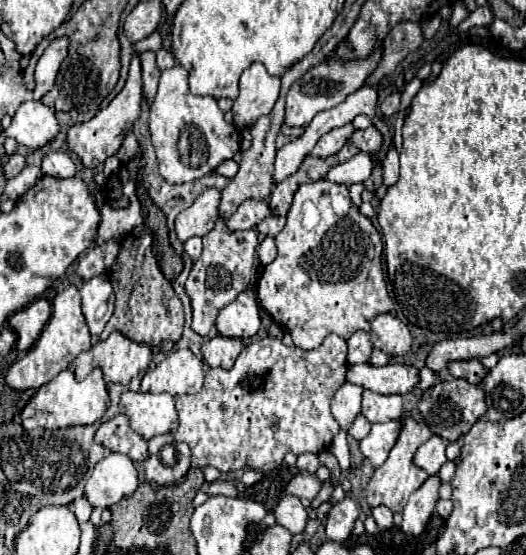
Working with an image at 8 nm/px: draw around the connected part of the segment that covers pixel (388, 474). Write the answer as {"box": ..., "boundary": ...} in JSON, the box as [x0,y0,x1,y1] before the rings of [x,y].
{"box":[367,418,431,512],"boundary":[[[407,418],[407,420],[403,422],[401,434],[399,434],[399,438],[397,438],[397,444],[395,444],[393,450],[389,452],[389,458],[385,460],[383,466],[379,466],[379,468],[375,470],[375,474],[371,476],[371,480],[369,480],[369,484],[367,484],[367,502],[369,502],[371,508],[381,506],[381,504],[387,506],[387,508],[393,510],[393,512],[401,512],[401,510],[405,508],[407,498],[411,496],[411,492],[419,490],[419,486],[423,486],[423,482],[425,482],[423,470],[417,468],[417,466],[413,466],[411,458],[413,458],[415,450],[417,450],[425,440],[429,440],[429,438],[431,438],[431,432],[429,432],[429,428],[427,428],[425,424],[417,424],[417,422],[411,420],[411,418]]]}

